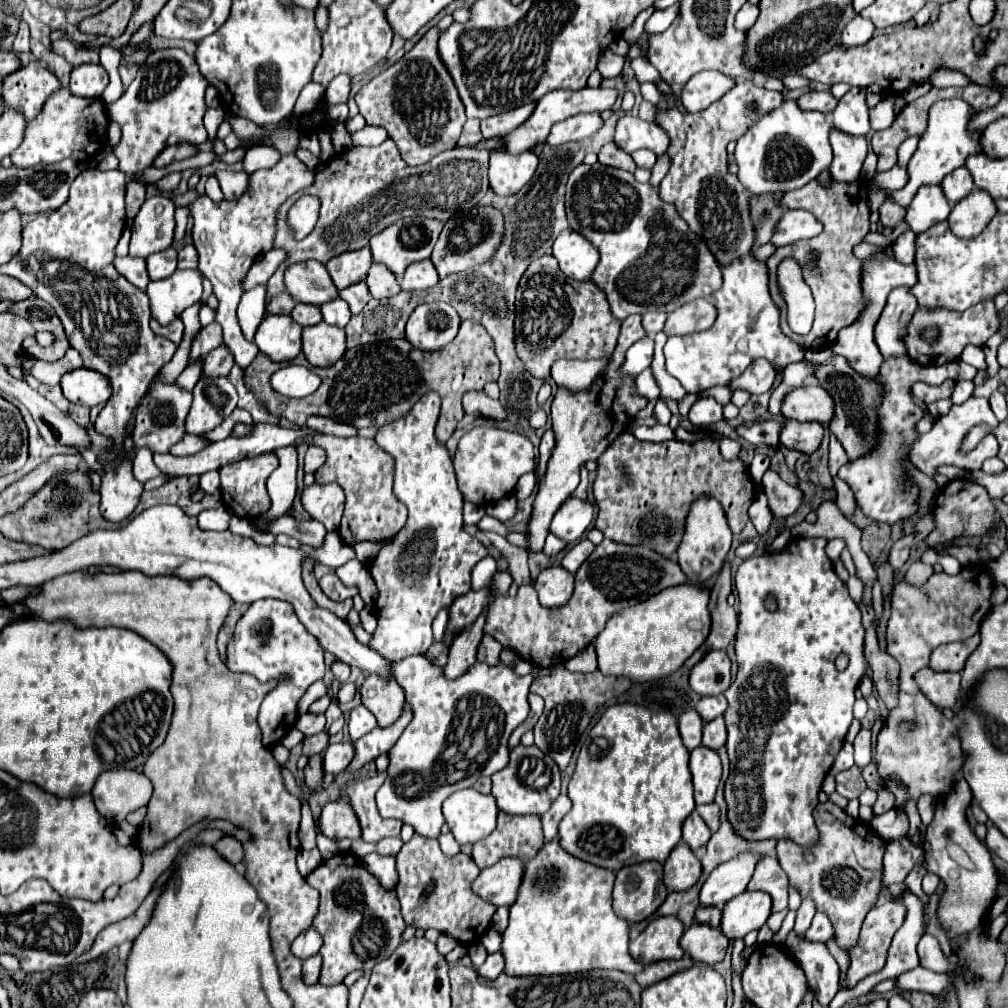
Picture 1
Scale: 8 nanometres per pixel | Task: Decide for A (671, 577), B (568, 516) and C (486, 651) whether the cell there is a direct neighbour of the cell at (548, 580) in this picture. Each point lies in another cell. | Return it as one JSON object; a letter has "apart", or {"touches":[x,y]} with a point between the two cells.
{"A":{"touches":[553,607]},"B":"apart","C":"apart"}

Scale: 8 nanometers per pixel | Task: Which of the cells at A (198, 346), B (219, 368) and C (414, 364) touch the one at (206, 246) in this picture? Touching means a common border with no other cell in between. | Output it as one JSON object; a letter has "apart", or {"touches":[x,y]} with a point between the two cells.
{"A":{"touches":[221,329]},"B":{"touches":[229,351]},"C":{"touches":[251,361]}}

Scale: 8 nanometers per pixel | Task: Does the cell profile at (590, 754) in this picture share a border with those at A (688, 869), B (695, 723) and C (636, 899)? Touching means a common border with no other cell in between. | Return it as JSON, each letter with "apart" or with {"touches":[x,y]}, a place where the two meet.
{"A":{"touches":[672,850]},"B":{"touches":[681,737]},"C":{"touches":[639,863]}}

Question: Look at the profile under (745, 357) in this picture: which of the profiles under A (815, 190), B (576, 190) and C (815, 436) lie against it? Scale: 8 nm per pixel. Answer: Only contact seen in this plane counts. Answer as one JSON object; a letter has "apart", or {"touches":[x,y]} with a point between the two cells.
{"A":{"touches":[791,339]},"B":{"touches":[721,283]},"C":"apart"}

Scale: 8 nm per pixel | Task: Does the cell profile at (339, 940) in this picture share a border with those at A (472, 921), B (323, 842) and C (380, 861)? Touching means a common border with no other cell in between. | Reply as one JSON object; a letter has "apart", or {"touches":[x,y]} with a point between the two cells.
{"A":{"touches":[399,907]},"B":{"touches":[332,856]},"C":{"touches":[374,876]}}

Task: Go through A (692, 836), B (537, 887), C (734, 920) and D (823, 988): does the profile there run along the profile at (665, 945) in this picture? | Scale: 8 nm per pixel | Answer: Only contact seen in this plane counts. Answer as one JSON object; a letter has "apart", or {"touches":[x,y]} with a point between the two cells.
{"A":"apart","B":{"touches":[631,955]},"C":"apart","D":"apart"}

